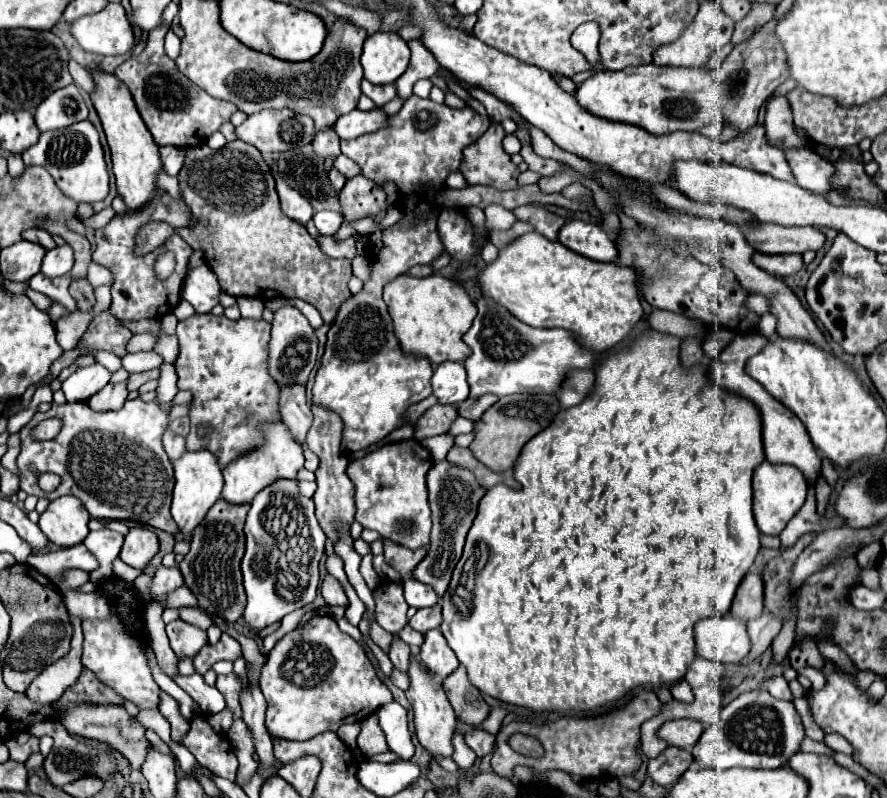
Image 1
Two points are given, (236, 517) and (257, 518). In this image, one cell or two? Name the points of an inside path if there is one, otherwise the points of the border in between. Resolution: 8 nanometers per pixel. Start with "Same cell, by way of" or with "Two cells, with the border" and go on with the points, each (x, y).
Two cells, with the border (247, 598), (243, 586), (241, 562), (245, 555), (246, 536), (244, 533), (244, 527), (246, 524), (248, 511), (250, 510), (249, 504)

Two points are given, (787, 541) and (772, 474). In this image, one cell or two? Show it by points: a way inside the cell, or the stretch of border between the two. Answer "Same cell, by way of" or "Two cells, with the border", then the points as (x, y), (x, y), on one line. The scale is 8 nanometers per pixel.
Two cells, with the border (779, 536), (786, 528), (788, 521), (794, 517), (800, 510), (800, 507), (806, 502), (809, 484)

